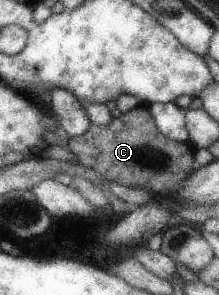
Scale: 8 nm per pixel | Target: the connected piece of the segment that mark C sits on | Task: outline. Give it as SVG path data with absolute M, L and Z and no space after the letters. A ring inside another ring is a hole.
M141 104L113 117L107 124L90 124L84 133L69 137L67 146L80 164L95 169L103 178L118 182L120 185L155 189L158 193L175 192L187 175L196 168L190 149L193 147L191 143L175 142L164 137L157 131L149 109Z

